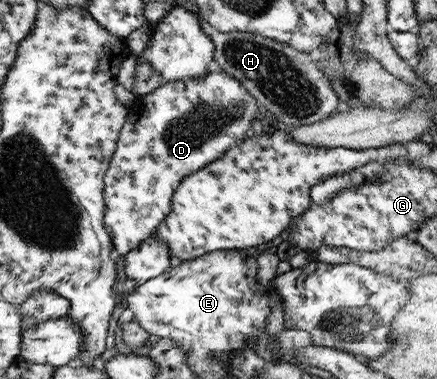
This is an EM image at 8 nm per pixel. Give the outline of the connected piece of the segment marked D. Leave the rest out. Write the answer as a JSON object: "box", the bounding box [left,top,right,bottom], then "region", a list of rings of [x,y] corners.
{"box":[104,68,264,256],"region":[[[215,68],[202,81],[172,81],[163,84],[146,97],[140,96],[128,113],[128,120],[121,129],[116,155],[105,173],[104,221],[113,238],[114,249],[125,256],[136,249],[144,240],[157,233],[173,211],[173,193],[181,181],[191,173],[212,164],[230,147],[246,138],[249,130],[264,117],[257,100],[240,81]]]}

